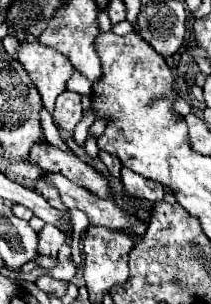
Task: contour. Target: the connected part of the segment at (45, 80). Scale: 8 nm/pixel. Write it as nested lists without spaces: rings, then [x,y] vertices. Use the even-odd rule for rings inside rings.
[[[29,35],[27,43],[21,43],[19,61],[25,71],[31,75],[35,89],[41,95],[43,107],[53,113],[55,99],[67,91],[67,81],[73,75],[71,63],[59,55],[59,51],[51,51],[51,47],[43,47],[35,37]]]

